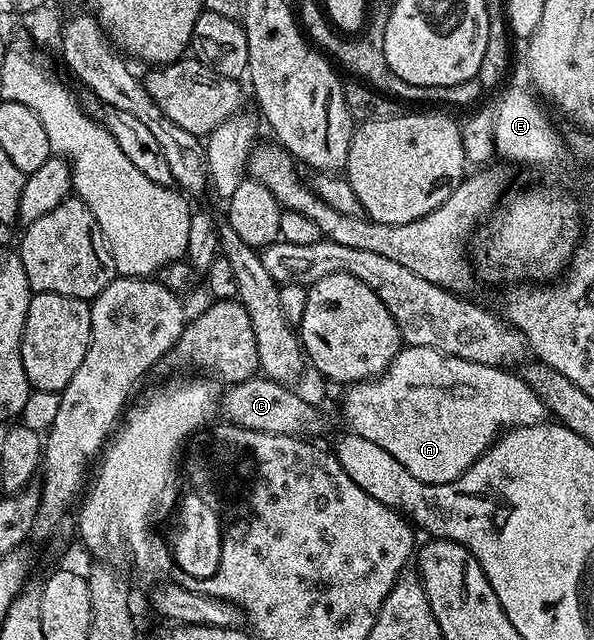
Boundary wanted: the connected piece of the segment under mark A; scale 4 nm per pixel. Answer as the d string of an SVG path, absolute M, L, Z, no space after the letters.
M404 346L395 354L395 360L390 363L382 375L376 375L374 379L363 379L359 383L352 383L346 388L343 395L343 415L347 418L347 423L354 434L360 435L366 441L371 441L374 445L379 445L385 452L391 454L397 459L415 477L422 483L451 483L457 477L461 477L465 472L475 464L491 444L503 434L504 431L513 427L524 427L534 423L542 423L548 418L549 412L547 406L529 389L529 385L518 375L510 375L510 370L501 367L490 367L489 365L477 365L473 361L465 361L461 357L453 357L441 353L437 349L428 347L409 347Z

